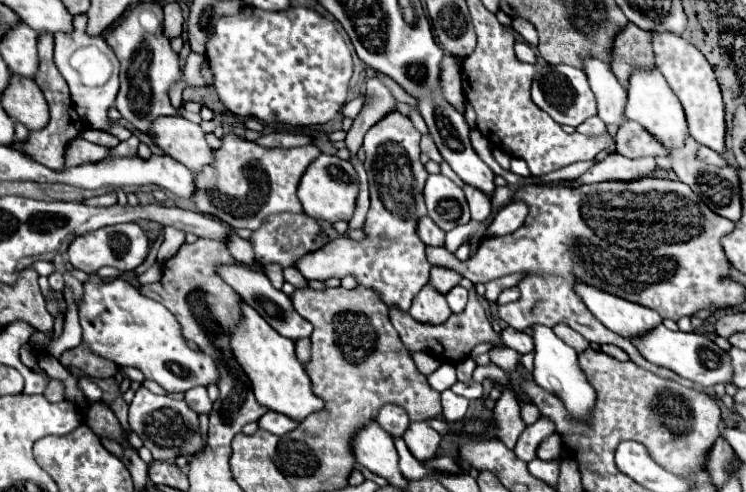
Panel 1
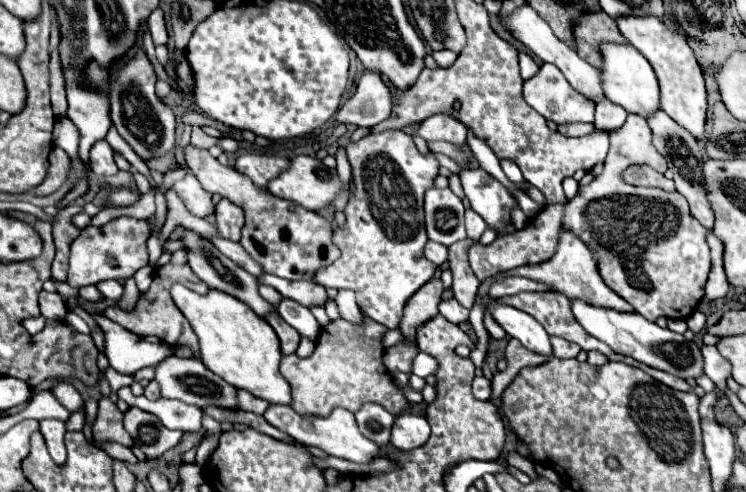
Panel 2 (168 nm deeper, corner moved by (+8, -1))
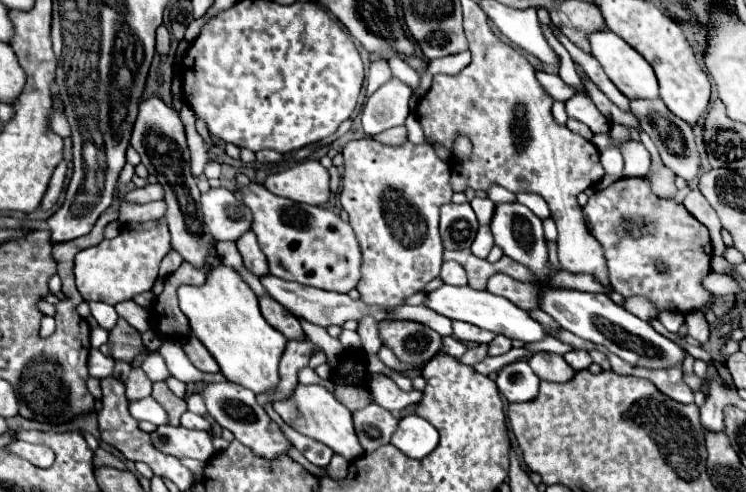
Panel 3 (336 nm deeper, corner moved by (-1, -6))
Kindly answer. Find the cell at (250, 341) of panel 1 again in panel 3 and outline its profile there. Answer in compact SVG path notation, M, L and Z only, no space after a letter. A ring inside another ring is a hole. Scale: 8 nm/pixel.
M219 263L209 271L203 285L181 285L177 289L177 295L179 307L189 319L191 333L217 359L227 381L239 383L253 393L269 391L279 383L277 365L285 351L287 339L275 327L263 321L257 295L233 267Z

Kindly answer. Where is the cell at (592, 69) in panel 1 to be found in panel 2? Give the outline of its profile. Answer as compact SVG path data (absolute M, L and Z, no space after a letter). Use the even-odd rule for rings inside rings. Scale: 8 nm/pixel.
M524 6L524 8L518 8L512 16L508 16L506 20L500 18L500 24L512 32L524 46L528 46L532 50L532 54L536 54L542 62L550 62L550 64L556 64L562 74L566 76L566 80L582 94L586 96L588 100L592 102L602 102L606 96L604 96L604 84L602 84L602 72L600 68L594 68L592 64L586 64L586 60L580 60L578 52L574 52L574 48L568 48L566 44L562 44L550 30L550 26L530 8L530 6Z

